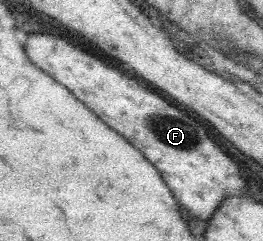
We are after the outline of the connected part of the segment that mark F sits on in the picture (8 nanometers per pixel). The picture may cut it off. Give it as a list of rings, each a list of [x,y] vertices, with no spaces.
[[[27,34],[25,54],[31,64],[49,74],[55,82],[65,86],[79,102],[83,102],[99,120],[123,136],[133,148],[161,174],[161,180],[177,200],[179,208],[199,220],[207,220],[219,202],[229,196],[245,197],[245,184],[235,162],[231,162],[205,134],[193,118],[169,105],[161,96],[124,76],[121,70],[107,68],[97,58],[79,52],[65,40],[49,34]]]

